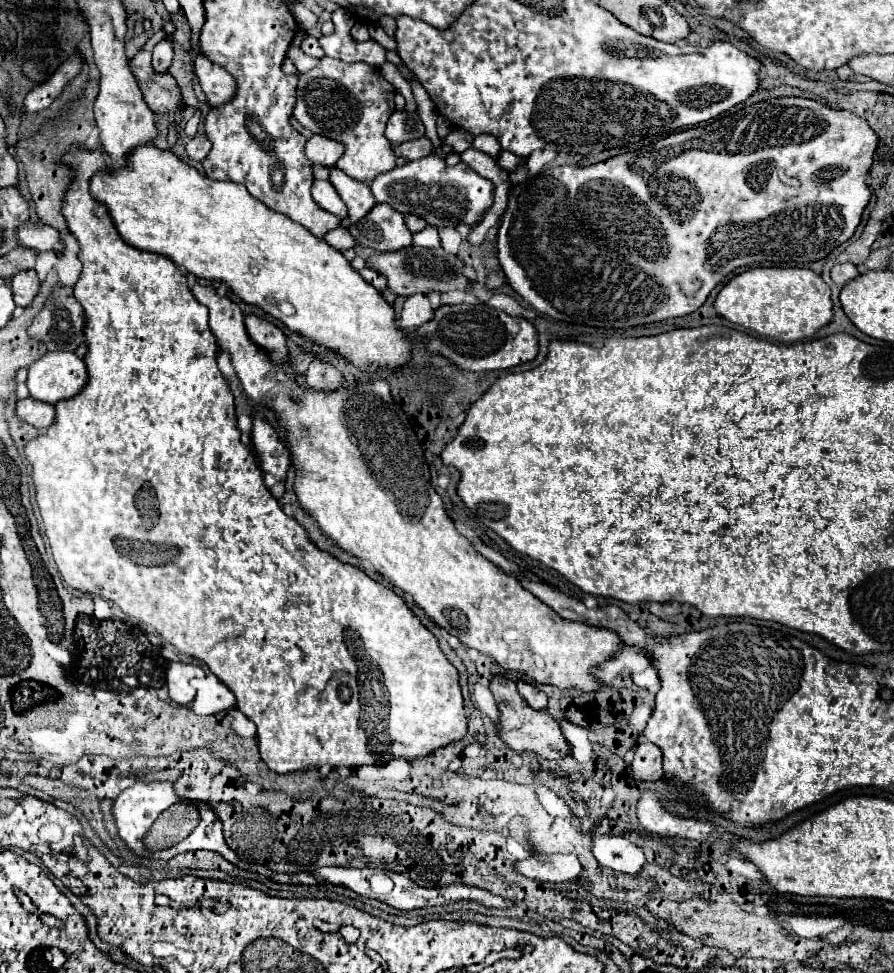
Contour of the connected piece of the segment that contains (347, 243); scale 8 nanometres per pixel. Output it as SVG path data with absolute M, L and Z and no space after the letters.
M344 226L326 232L326 234L324 234L324 240L326 240L330 246L336 246L338 250L344 250L344 248L352 248L352 246L354 246L354 238L348 234L348 230L346 230Z

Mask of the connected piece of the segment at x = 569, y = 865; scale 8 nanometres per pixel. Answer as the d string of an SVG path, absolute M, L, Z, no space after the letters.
M534 854L528 860L520 860L516 870L534 880L562 884L576 880L584 872L584 866L574 854Z

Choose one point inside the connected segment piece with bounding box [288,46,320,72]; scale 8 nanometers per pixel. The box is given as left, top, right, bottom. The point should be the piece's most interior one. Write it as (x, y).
(304, 63)

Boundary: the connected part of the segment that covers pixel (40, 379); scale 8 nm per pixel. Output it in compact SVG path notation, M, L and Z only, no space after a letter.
M46 352L28 368L30 396L48 404L76 396L88 380L84 362L74 352Z

